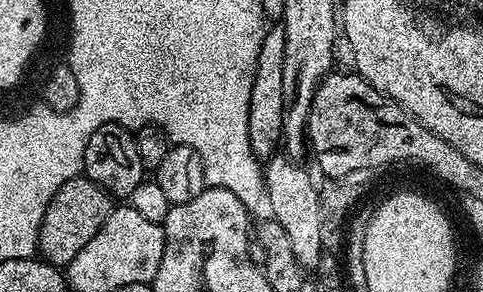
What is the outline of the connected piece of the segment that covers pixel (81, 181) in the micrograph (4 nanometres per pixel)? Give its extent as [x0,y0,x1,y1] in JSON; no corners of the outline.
[38,177,113,269]

